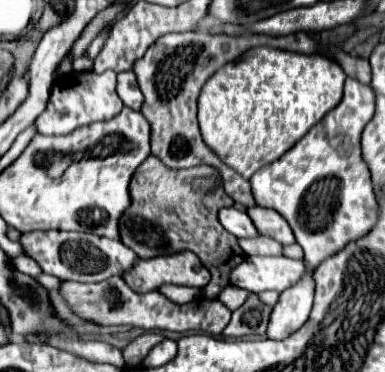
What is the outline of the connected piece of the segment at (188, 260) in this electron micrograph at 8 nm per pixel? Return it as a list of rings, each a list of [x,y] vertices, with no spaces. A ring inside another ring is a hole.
[[[189,251],[169,255],[169,257],[153,257],[149,261],[139,259],[131,271],[123,275],[127,285],[137,293],[157,291],[161,285],[185,285],[203,289],[211,275],[201,265],[199,257]]]

